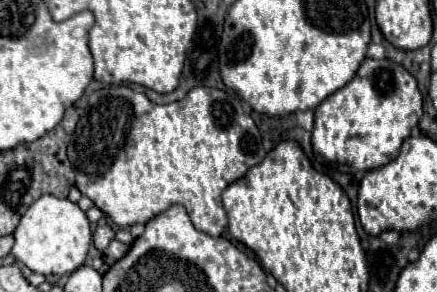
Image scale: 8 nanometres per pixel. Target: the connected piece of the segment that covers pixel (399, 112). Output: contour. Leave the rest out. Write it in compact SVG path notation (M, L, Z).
M367 58L357 70L355 78L323 100L315 108L313 150L331 164L347 164L353 170L375 170L399 156L403 140L419 124L421 92L415 78L401 66L387 58Z

